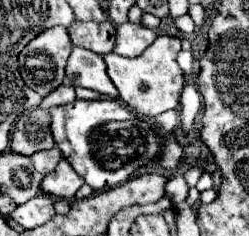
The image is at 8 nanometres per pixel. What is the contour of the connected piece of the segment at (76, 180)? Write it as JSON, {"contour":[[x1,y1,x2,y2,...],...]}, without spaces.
{"contour":[[61,159,57,169,45,175,41,183,41,191,57,199,73,199,81,185,83,185,83,179,67,165,65,159]]}

